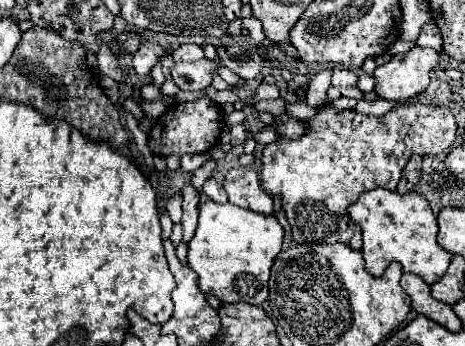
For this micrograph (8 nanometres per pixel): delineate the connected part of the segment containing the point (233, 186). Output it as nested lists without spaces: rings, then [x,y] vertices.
[[[233,167],[227,171],[223,187],[231,205],[263,215],[273,215],[273,199],[261,189],[259,175],[253,167]]]

